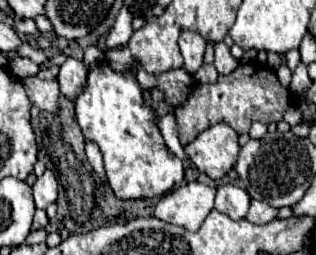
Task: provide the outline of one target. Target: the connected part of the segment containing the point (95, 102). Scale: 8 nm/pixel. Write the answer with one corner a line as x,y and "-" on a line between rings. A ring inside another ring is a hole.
106,62
96,64
88,72
88,84
74,104
84,138
94,140
102,150
106,178
118,198
162,196
184,180
184,164
164,144
156,128
154,110
144,102
132,72
116,74

